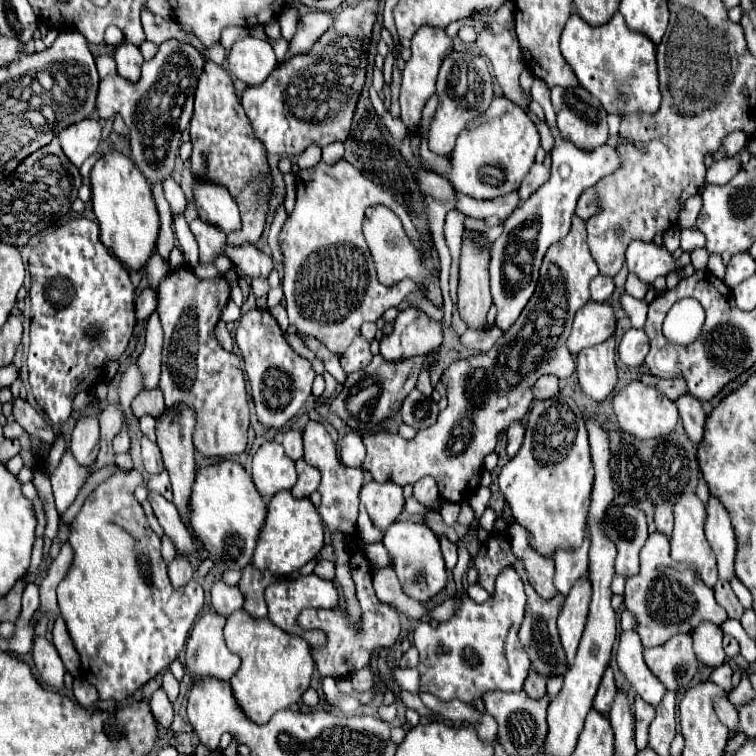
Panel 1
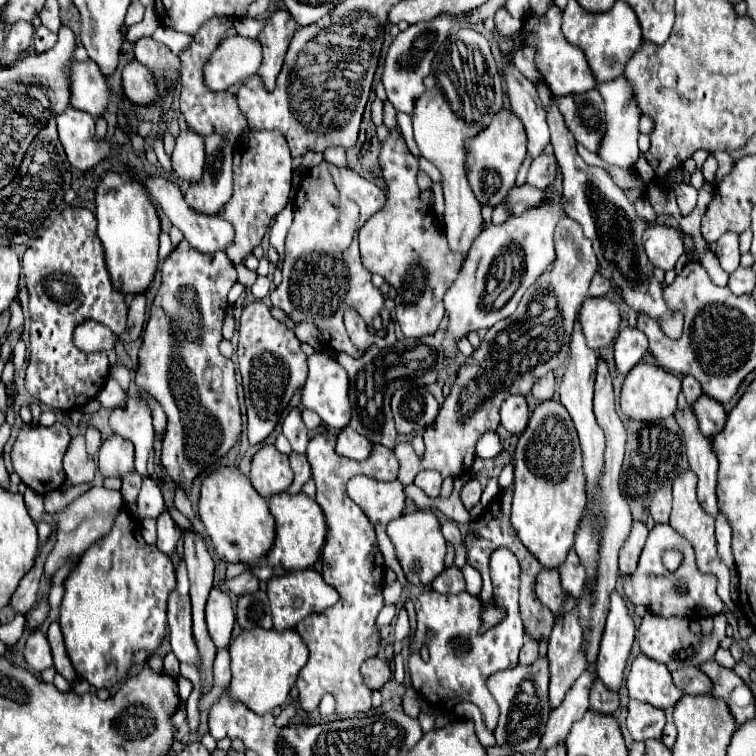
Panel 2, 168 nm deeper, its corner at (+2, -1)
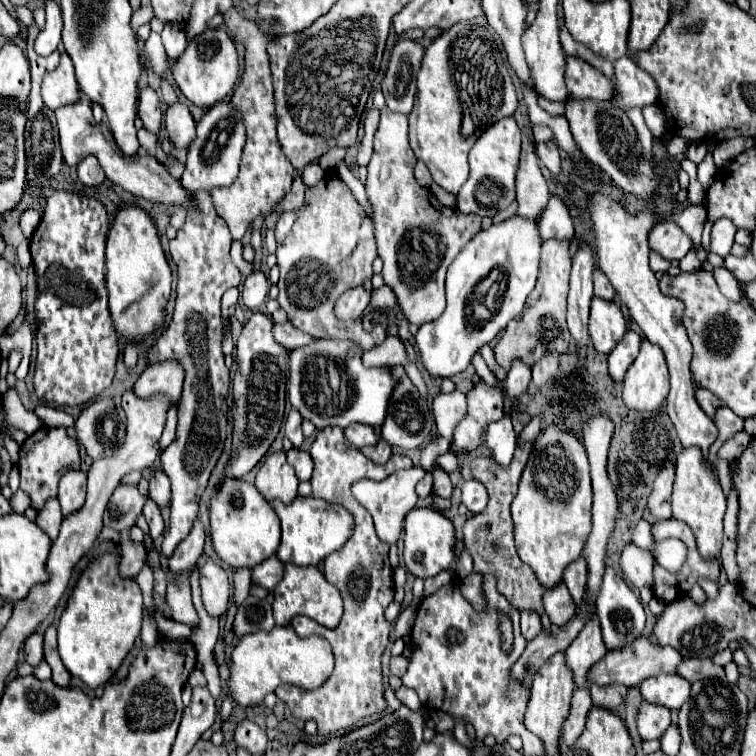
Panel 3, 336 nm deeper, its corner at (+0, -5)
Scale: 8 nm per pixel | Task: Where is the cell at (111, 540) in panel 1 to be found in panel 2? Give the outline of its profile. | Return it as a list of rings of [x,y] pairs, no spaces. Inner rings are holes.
[[[121,510],[111,534],[103,536],[81,556],[79,564],[65,580],[59,624],[67,656],[77,674],[89,680],[89,684],[95,688],[111,688],[129,672],[131,656],[139,648],[145,648],[151,654],[157,652],[167,632],[167,598],[173,588],[173,562],[157,546],[149,546],[141,536],[139,524],[135,524],[135,520],[125,510]]]

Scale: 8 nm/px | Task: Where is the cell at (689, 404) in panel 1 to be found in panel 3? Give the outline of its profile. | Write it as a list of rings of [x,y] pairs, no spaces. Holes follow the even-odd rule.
[[[721,406],[721,408],[717,408],[717,412],[715,412],[715,426],[717,426],[717,432],[719,432],[719,436],[717,436],[717,440],[715,440],[715,452],[723,446],[723,442],[725,440],[729,440],[733,434],[737,434],[737,432],[741,432],[743,430],[743,420],[733,412],[733,410],[729,410],[727,406]]]

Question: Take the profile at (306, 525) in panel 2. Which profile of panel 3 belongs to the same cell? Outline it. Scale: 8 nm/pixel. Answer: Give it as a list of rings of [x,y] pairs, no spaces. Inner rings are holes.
[[[297,496],[291,504],[273,502],[273,510],[281,520],[281,544],[277,550],[277,558],[283,564],[295,566],[317,566],[325,556],[341,550],[345,542],[353,534],[353,516],[341,506],[333,506],[329,502],[317,498]]]

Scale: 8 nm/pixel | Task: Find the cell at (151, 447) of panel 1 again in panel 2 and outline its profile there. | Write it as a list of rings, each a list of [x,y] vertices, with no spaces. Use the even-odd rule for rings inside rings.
[[[143,478],[143,486],[139,490],[137,508],[141,518],[157,518],[159,510],[163,510],[163,496],[159,486],[151,478]]]

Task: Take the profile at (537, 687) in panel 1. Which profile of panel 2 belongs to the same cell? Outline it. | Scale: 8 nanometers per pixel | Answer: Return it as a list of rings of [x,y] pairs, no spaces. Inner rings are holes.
[[[525,640],[525,644],[521,646],[521,654],[519,654],[519,662],[535,662],[535,658],[539,656],[537,650],[537,642],[535,640]]]

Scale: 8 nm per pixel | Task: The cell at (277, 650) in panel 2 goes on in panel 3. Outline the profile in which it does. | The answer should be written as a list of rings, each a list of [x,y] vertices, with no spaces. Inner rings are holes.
[[[275,626],[271,632],[241,636],[231,654],[231,676],[227,694],[239,706],[261,704],[281,684],[295,684],[307,690],[321,686],[333,670],[331,646],[321,638],[299,638],[291,626]]]

